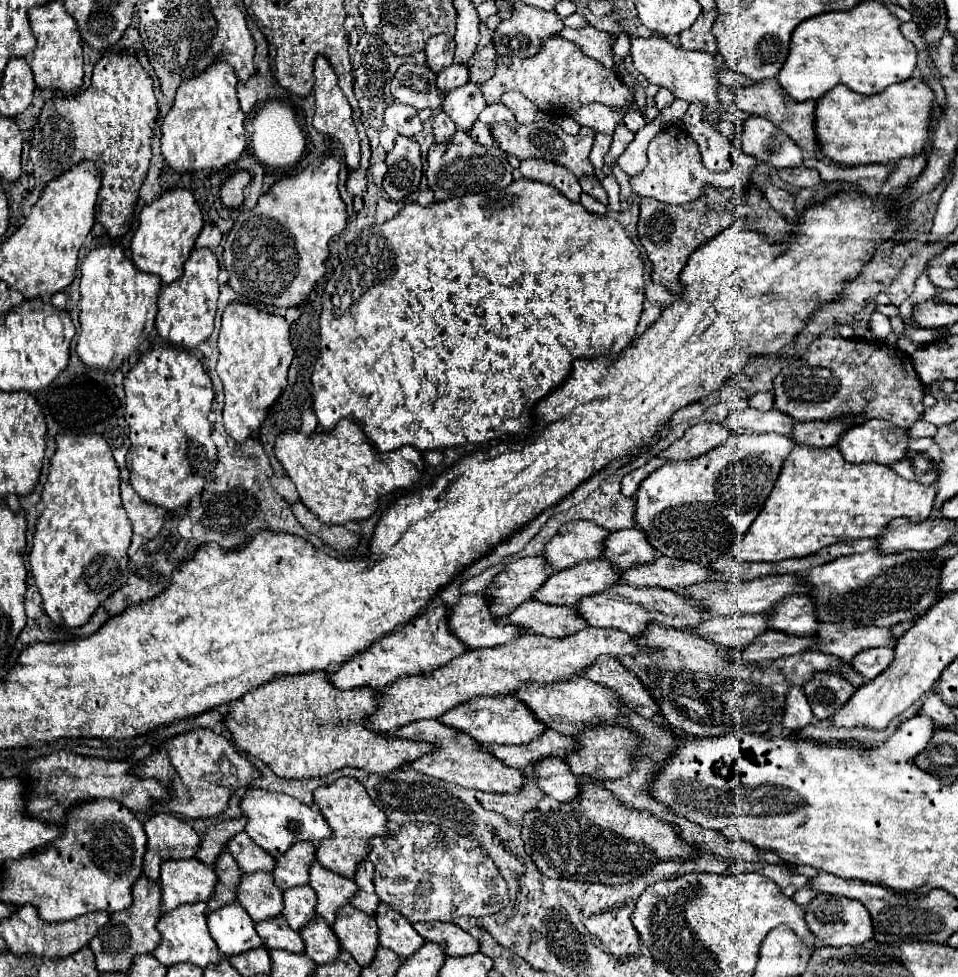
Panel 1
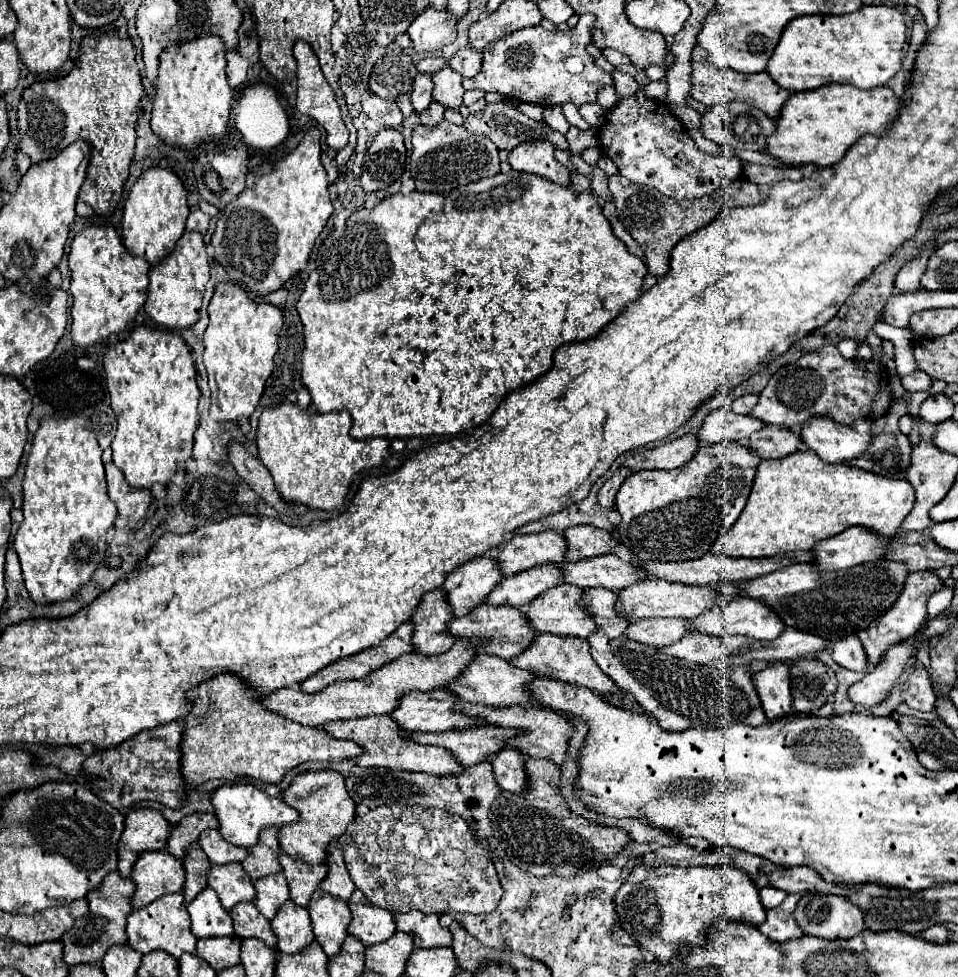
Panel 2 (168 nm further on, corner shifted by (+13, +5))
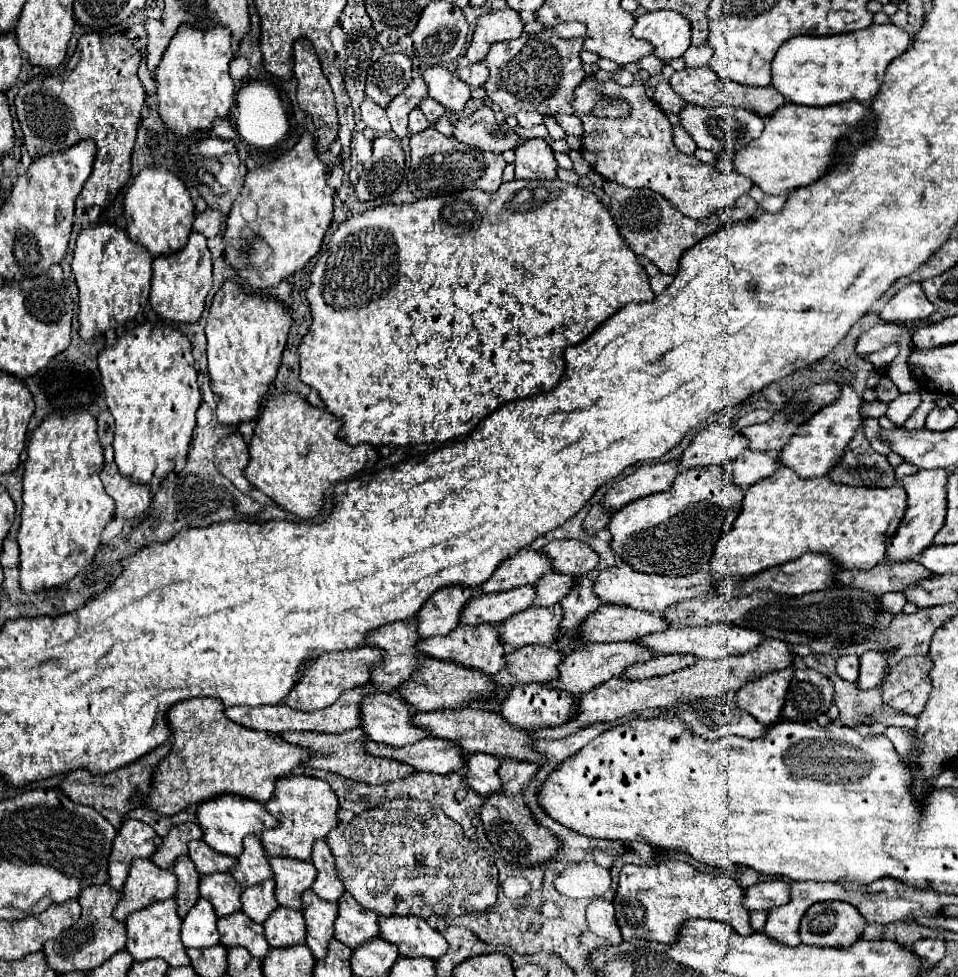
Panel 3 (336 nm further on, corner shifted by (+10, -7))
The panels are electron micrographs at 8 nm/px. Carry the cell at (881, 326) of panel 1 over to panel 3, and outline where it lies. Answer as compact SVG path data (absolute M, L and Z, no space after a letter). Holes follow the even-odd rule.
M919 391L907 393L907 395L899 395L893 403L889 403L885 417L887 417L893 425L903 427L903 423L911 417L911 413L919 407L919 403L921 403L921 393L919 393Z

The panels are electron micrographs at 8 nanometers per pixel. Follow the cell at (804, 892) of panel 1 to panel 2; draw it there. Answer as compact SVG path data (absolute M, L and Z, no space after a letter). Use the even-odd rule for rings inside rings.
M770 885L760 889L760 899L762 899L762 905L764 905L766 909L772 909L772 907L780 905L786 897L788 897L788 893L786 893L786 891L778 891L778 889L770 887Z

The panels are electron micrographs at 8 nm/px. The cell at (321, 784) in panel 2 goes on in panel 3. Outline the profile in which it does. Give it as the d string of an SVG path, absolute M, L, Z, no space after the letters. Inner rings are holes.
M287 775L287 777L277 779L275 793L265 803L265 809L275 819L279 819L279 827L275 827L271 831L263 831L259 835L267 855L271 855L271 857L281 855L281 857L309 861L313 841L327 837L329 831L337 827L339 803L337 803L337 797L331 791L329 783L325 783L323 779L307 777L307 775Z

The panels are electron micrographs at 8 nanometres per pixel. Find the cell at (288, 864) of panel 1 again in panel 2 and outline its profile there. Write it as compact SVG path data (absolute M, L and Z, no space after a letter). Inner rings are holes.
M268 827L260 833L260 841L250 849L250 855L242 861L242 867L252 879L276 875L280 873L280 853L282 849L278 841L278 827Z

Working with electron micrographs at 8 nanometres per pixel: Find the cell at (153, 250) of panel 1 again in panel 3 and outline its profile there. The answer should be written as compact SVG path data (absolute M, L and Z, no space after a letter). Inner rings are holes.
M159 167L141 169L127 189L123 205L129 237L141 243L153 257L171 255L185 247L195 219L195 205L185 183L177 175Z

